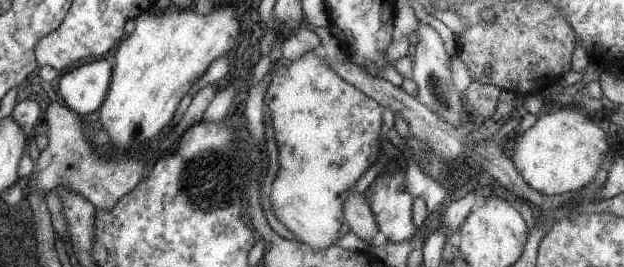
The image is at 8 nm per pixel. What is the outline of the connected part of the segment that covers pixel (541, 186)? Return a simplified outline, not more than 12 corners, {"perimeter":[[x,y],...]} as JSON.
{"perimeter":[[581,112],[543,115],[511,160],[548,199],[596,179],[607,136]]}

